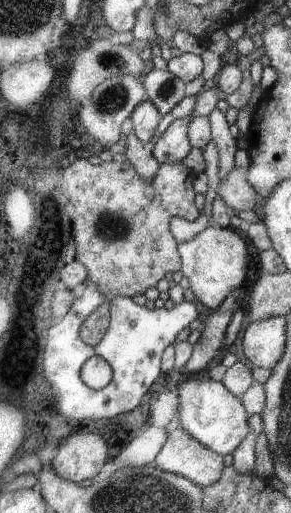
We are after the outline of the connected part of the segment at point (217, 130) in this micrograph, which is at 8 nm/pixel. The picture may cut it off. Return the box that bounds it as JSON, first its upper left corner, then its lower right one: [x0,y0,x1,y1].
[208,108,236,182]

